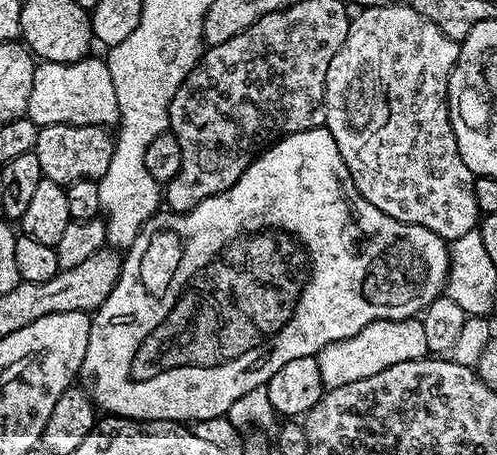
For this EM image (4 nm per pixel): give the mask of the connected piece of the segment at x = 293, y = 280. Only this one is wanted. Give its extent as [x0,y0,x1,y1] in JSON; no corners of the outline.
[82,127,449,422]

